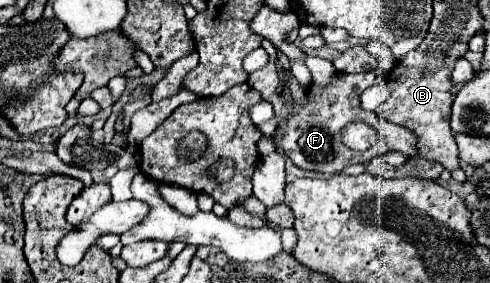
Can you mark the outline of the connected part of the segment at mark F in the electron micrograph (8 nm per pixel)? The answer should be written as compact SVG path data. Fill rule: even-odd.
M263 40L263 48L267 50L271 62L249 74L249 86L253 86L255 90L259 90L263 94L263 98L273 105L275 116L261 124L259 130L261 130L262 137L270 137L273 141L276 141L277 132L283 123L286 123L287 132L285 132L285 138L283 138L283 148L287 152L287 156L293 160L295 166L303 168L303 170L315 170L315 172L327 172L327 174L337 174L341 172L345 166L349 164L367 164L371 158L375 156L383 156L391 150L399 150L403 152L407 158L413 158L417 156L417 148L415 148L415 136L411 134L411 130L403 128L403 126L397 126L397 124L391 124L387 120L381 120L377 116L377 112L367 112L361 108L361 102L359 102L359 96L365 92L365 88L373 86L373 84L381 84L385 82L383 74L377 72L377 70L371 70L371 72L363 72L363 74L339 74L335 78L335 82L331 84L331 88L319 96L319 98L313 98L311 94L307 94L308 102L305 105L299 105L295 102L293 97L288 94L284 89L279 88L279 82L277 82L277 72L275 72L275 48L271 46L269 40ZM353 120L363 120L363 122L369 122L371 126L377 128L379 132L379 142L365 150L365 152L357 152L357 150L351 150L347 148L343 142L341 142L341 128L343 124L347 122L353 122Z

